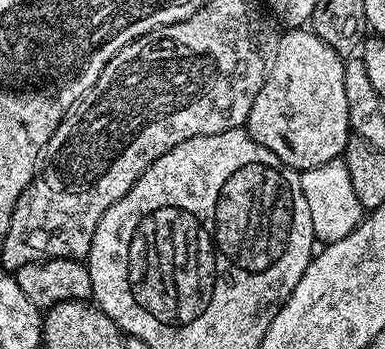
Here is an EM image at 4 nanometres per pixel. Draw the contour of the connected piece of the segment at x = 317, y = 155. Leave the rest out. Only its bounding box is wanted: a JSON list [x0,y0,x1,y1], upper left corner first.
[246,27,350,171]

